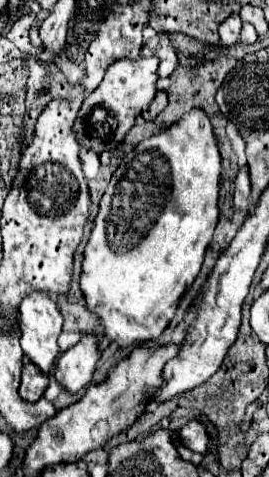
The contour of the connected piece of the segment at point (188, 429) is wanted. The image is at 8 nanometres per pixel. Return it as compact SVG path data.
M190 421L188 425L184 425L180 429L180 441L182 441L184 447L188 447L188 449L192 449L196 453L206 455L210 435L208 435L206 427L200 421Z

